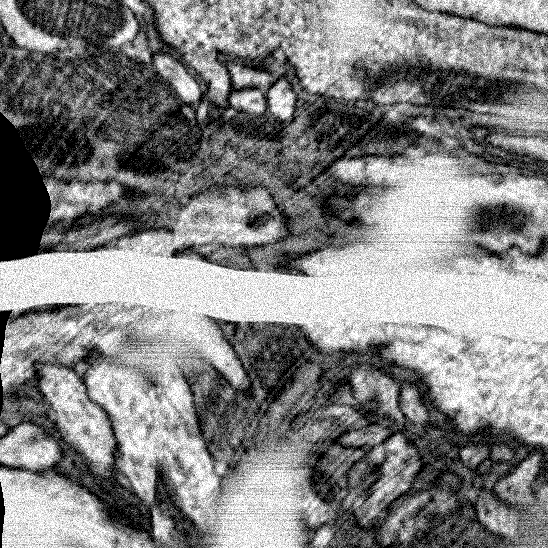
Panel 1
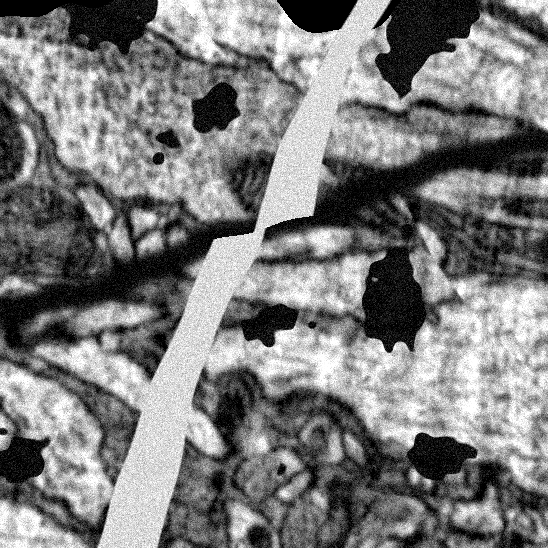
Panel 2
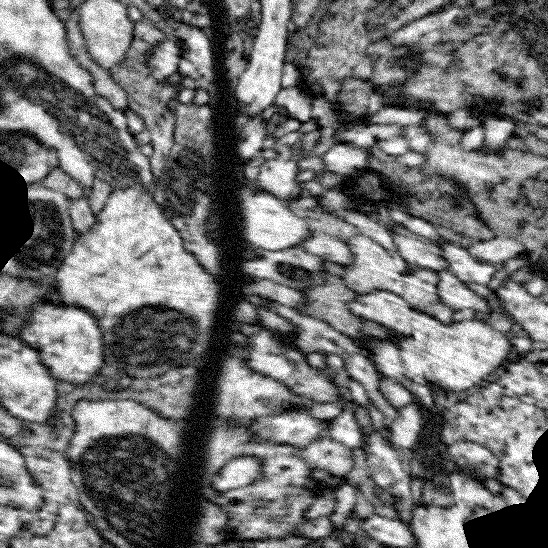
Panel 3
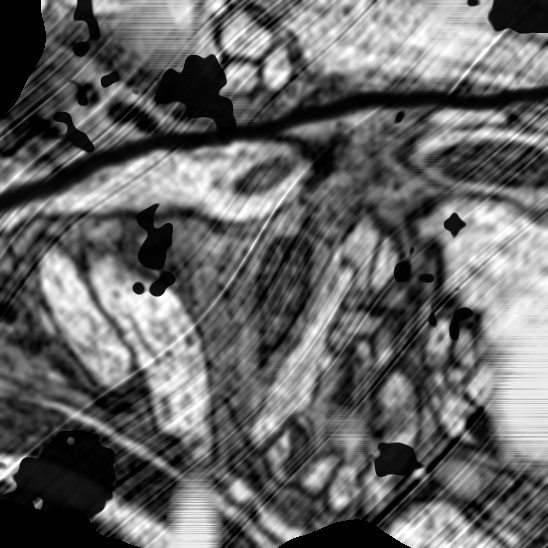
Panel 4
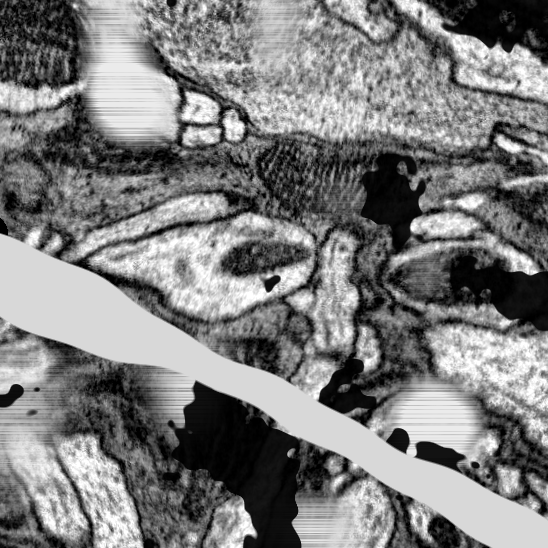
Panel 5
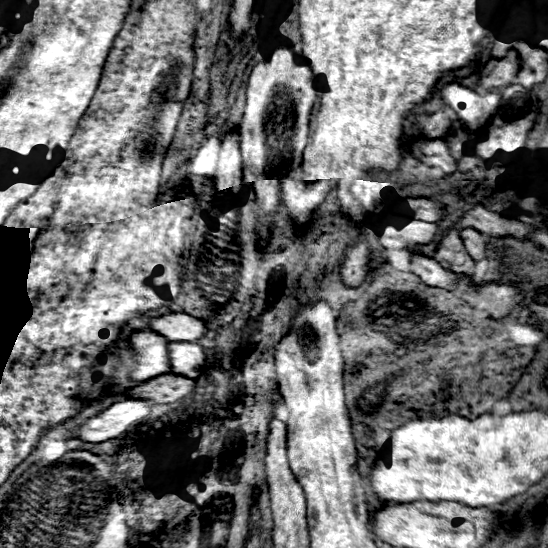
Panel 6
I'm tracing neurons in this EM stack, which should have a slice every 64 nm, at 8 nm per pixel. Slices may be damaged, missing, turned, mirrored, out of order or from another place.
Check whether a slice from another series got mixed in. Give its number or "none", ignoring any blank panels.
3

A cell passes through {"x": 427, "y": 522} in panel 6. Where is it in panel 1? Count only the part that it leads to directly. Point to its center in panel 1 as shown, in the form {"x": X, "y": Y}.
{"x": 85, "y": 426}

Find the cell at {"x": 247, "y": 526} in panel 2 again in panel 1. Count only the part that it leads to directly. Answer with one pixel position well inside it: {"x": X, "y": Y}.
{"x": 318, "y": 497}

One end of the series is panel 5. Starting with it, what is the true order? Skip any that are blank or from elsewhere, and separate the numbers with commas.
5, 4, 6, 1, 2

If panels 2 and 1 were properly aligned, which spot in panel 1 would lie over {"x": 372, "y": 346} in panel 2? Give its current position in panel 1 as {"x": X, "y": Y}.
{"x": 453, "y": 262}

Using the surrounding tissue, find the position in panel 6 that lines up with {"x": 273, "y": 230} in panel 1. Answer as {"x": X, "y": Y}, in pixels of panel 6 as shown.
{"x": 320, "y": 334}

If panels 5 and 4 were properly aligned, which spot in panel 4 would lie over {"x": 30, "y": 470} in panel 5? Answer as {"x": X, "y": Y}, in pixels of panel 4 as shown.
{"x": 73, "y": 330}

